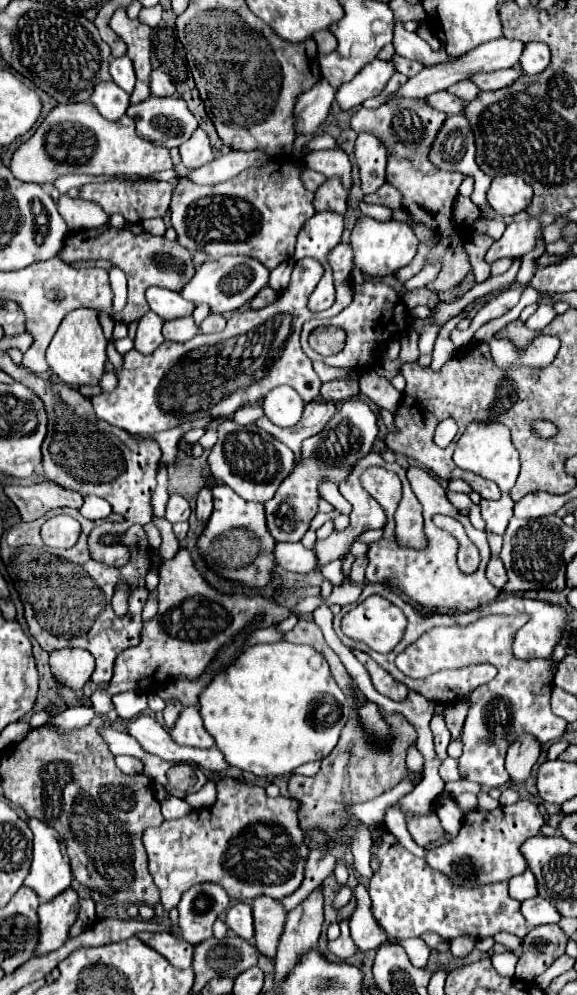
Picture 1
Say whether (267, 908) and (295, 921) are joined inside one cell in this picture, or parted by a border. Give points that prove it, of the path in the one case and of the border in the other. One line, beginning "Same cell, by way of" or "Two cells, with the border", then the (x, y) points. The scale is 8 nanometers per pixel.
Two cells, with the border (274, 959), (277, 954), (277, 947), (286, 921), (287, 911)

